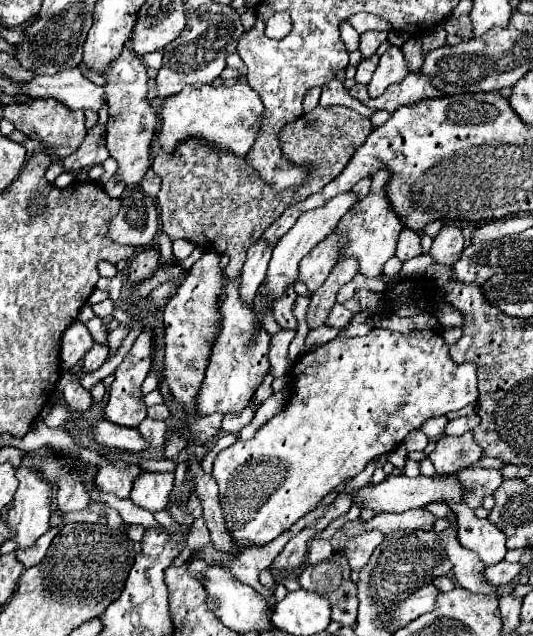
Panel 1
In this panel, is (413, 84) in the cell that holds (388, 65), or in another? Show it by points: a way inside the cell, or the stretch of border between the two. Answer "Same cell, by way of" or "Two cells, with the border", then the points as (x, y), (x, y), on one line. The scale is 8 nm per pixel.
Two cells, with the border (367, 85), (369, 94), (376, 98), (384, 94), (389, 86), (400, 84), (410, 72)

